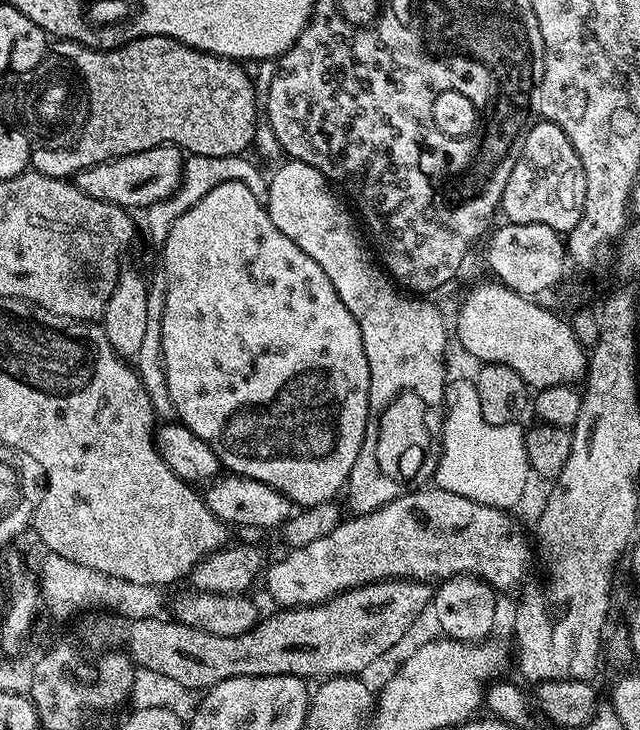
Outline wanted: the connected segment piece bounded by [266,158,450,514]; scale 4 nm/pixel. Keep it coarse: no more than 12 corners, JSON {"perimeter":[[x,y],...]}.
{"perimeter":[[314,166],[268,182],[270,218],[326,270],[370,366],[353,513],[393,498],[446,404],[450,328],[374,262]]}

